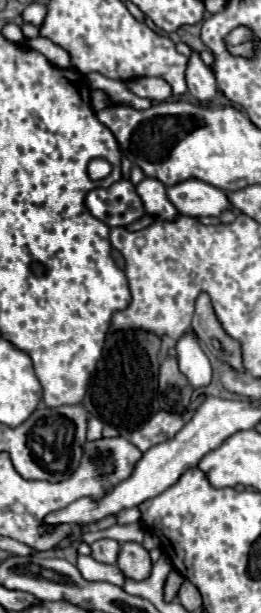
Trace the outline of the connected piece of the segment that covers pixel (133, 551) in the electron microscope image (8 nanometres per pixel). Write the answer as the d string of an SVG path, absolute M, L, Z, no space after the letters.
M126 542L118 554L118 568L132 580L146 580L152 570L148 550L138 542Z

